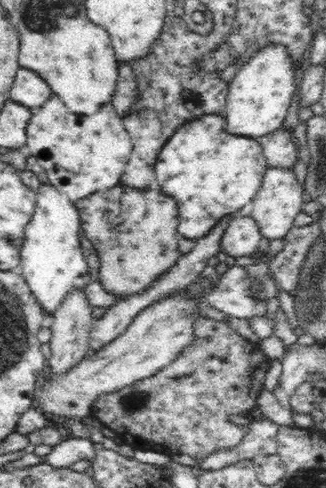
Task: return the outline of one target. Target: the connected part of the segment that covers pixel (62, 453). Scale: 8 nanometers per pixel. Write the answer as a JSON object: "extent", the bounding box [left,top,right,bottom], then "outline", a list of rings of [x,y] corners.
{"extent":[41,438,97,468],"outline":[[[64,438],[60,444],[52,447],[49,454],[44,456],[41,464],[48,464],[53,468],[69,468],[72,464],[81,461],[94,461],[97,452],[94,451],[94,442],[90,438]]]}

